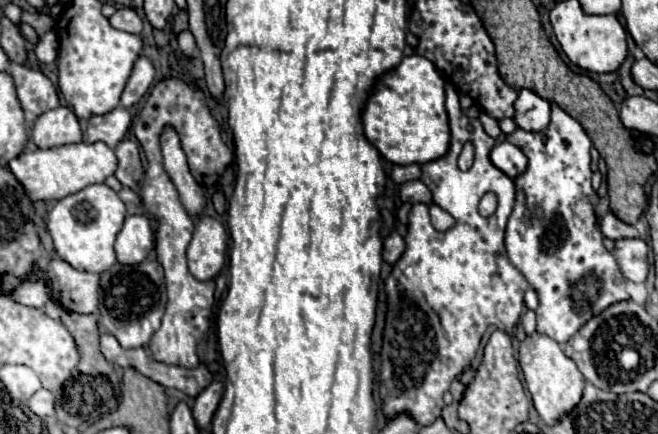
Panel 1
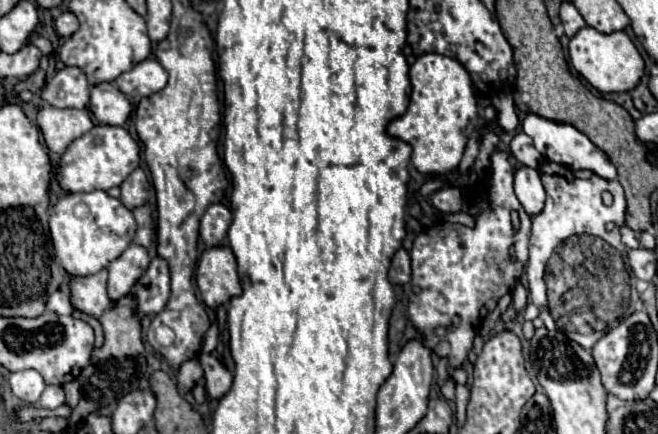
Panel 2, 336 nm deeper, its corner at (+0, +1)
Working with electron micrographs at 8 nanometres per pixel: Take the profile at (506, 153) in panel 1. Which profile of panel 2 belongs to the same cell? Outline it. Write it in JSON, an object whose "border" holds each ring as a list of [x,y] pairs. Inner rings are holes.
{"border":[[[520,166],[514,172],[514,192],[530,216],[534,216],[542,210],[546,194],[544,194],[542,182],[540,182],[538,170],[534,170],[530,166]]]}

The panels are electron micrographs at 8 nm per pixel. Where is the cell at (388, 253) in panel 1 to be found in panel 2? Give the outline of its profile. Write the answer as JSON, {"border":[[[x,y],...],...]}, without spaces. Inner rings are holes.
{"border":[[[404,248],[394,254],[388,278],[392,284],[406,284],[410,280],[410,254]]]}

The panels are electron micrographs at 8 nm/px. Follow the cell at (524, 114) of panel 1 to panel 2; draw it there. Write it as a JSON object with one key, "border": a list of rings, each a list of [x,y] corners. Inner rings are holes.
{"border":[[[528,114],[522,122],[522,130],[534,140],[534,146],[536,150],[546,158],[546,160],[552,160],[552,162],[558,162],[558,164],[564,164],[572,170],[580,170],[580,168],[588,168],[592,170],[594,174],[606,178],[606,180],[614,180],[616,178],[616,168],[614,164],[608,160],[608,156],[596,148],[580,130],[576,130],[572,124],[564,124],[564,122],[554,122],[554,120],[548,120],[548,118],[542,118],[538,114]]]}

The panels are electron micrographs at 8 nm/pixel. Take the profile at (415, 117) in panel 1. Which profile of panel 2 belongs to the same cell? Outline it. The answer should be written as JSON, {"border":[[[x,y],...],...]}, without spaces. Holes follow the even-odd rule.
{"border":[[[422,54],[410,66],[410,108],[388,124],[392,138],[412,146],[412,164],[422,174],[442,174],[460,164],[466,140],[478,126],[474,86],[464,66],[442,54]]]}

